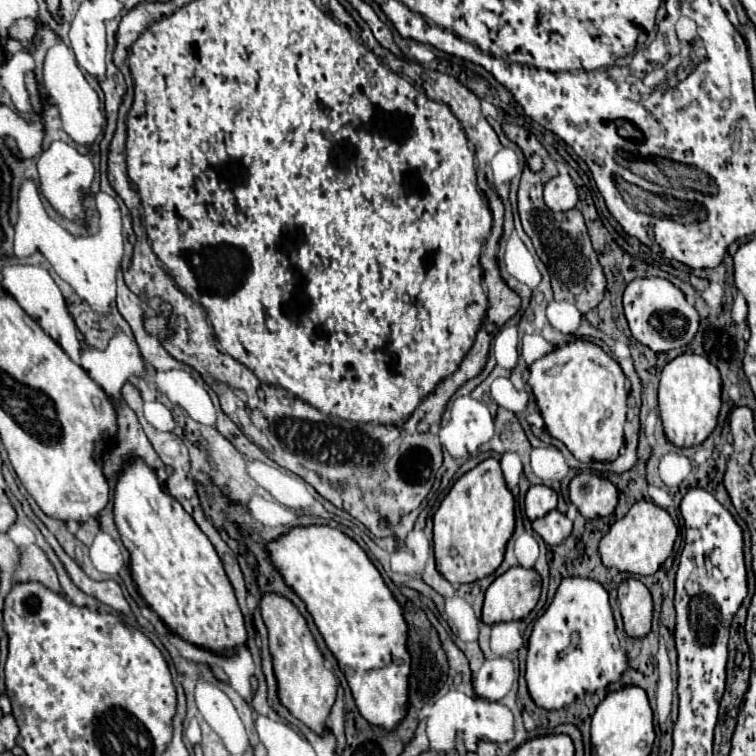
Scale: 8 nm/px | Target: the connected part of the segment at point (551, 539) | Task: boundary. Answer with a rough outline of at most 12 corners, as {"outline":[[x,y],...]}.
{"outline":[[558,509],[532,521],[532,529],[558,545],[572,533],[572,521]]}

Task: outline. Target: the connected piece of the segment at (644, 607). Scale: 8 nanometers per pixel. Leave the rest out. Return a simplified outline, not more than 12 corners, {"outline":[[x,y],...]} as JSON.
{"outline":[[624,579],[618,605],[626,633],[646,637],[654,615],[648,587]]}

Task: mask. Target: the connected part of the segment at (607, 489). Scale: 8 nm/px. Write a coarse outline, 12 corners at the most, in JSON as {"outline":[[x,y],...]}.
{"outline":[[578,473],[570,501],[586,519],[608,517],[618,489],[594,473]]}

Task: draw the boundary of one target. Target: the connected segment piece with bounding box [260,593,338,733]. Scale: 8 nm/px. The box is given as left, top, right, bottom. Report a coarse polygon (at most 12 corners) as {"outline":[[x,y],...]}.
{"outline":[[264,593],[278,697],[312,731],[326,729],[338,679],[304,615]]}

